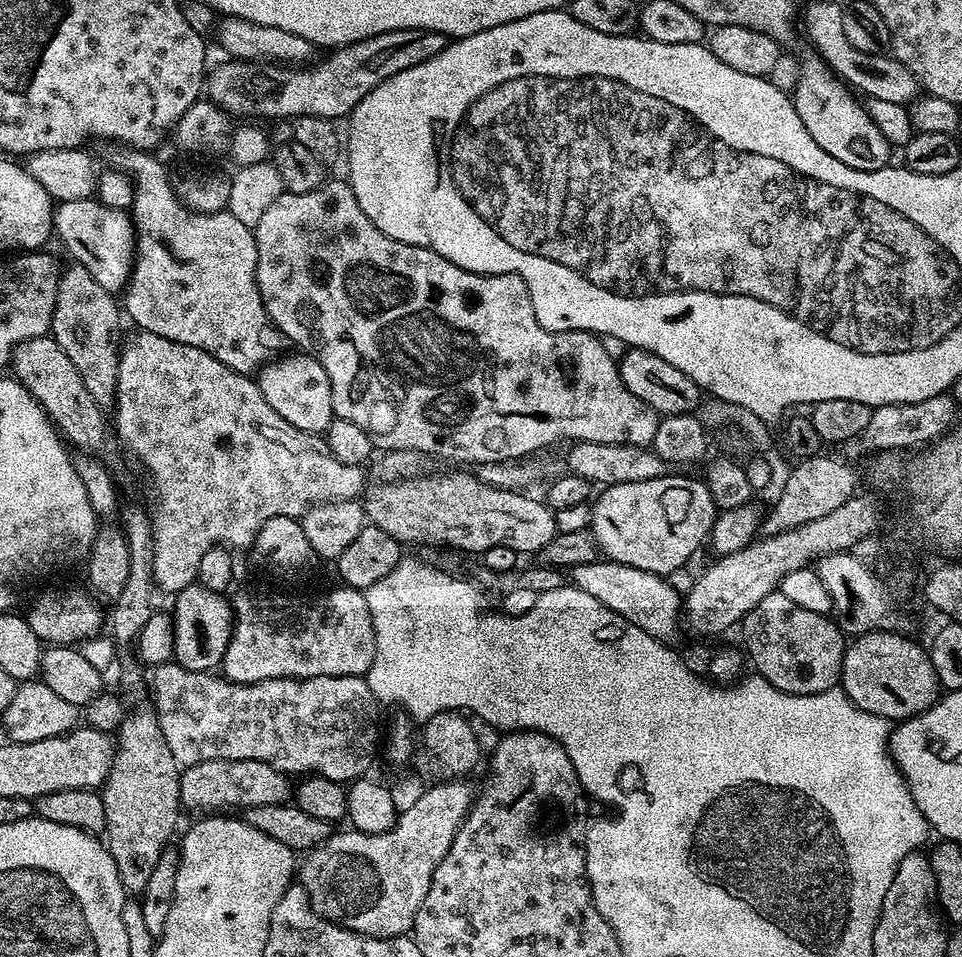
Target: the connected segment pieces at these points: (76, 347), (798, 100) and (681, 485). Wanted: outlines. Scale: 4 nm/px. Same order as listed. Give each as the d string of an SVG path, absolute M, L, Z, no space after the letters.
M74 264L61 273L55 300L51 335L72 361L87 393L103 412L115 409L120 355L114 344L114 330L122 312L113 293L98 284L85 267Z
M813 58L801 67L794 89L794 103L798 118L802 118L802 126L810 130L810 138L814 138L826 154L834 154L838 162L846 162L846 166L854 166L854 170L873 172L889 163L890 145L873 122L867 107L855 98L853 89L837 78L823 60Z
M665 474L644 482L610 484L601 492L604 493L595 497L590 508L590 531L597 549L614 562L629 564L665 578L671 577L671 572L678 571L699 550L700 543L709 539L712 523L718 515L710 490L700 478L691 480L688 476Z

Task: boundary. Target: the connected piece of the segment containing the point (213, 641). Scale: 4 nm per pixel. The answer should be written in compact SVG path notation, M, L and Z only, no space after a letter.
M198 582L179 589L175 593L176 605L170 608L174 622L175 663L186 670L212 672L224 663L224 655L230 646L234 613L229 597L223 592L215 592Z

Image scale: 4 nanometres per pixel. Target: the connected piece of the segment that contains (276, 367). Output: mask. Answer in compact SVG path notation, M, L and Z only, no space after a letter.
M296 355L300 356L279 357L264 364L259 369L256 381L266 402L269 402L286 422L312 435L319 435L327 431L335 415L329 375L314 356Z

